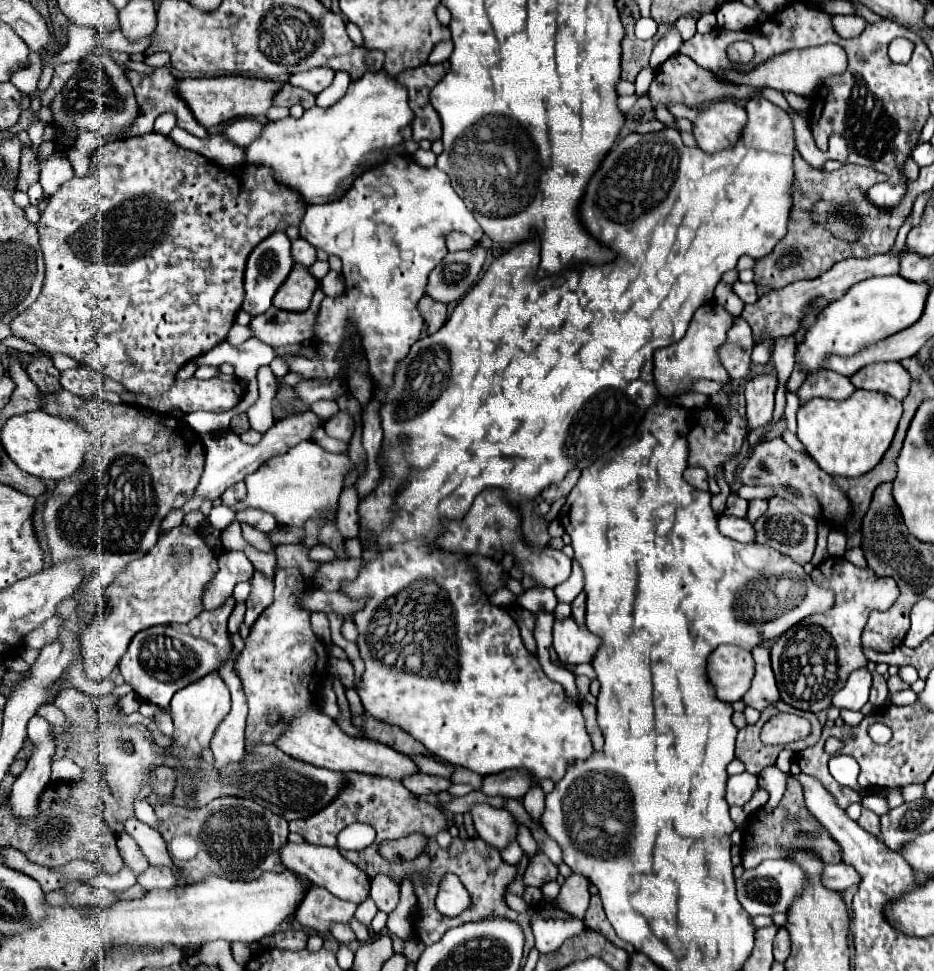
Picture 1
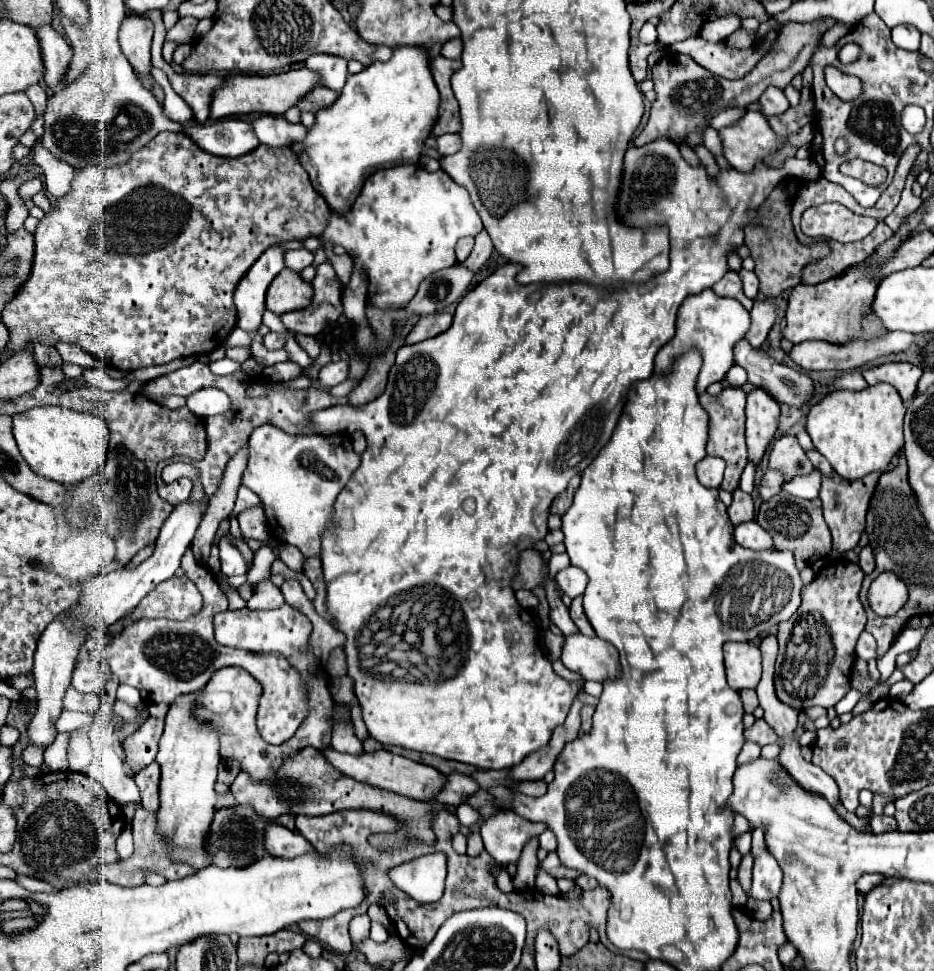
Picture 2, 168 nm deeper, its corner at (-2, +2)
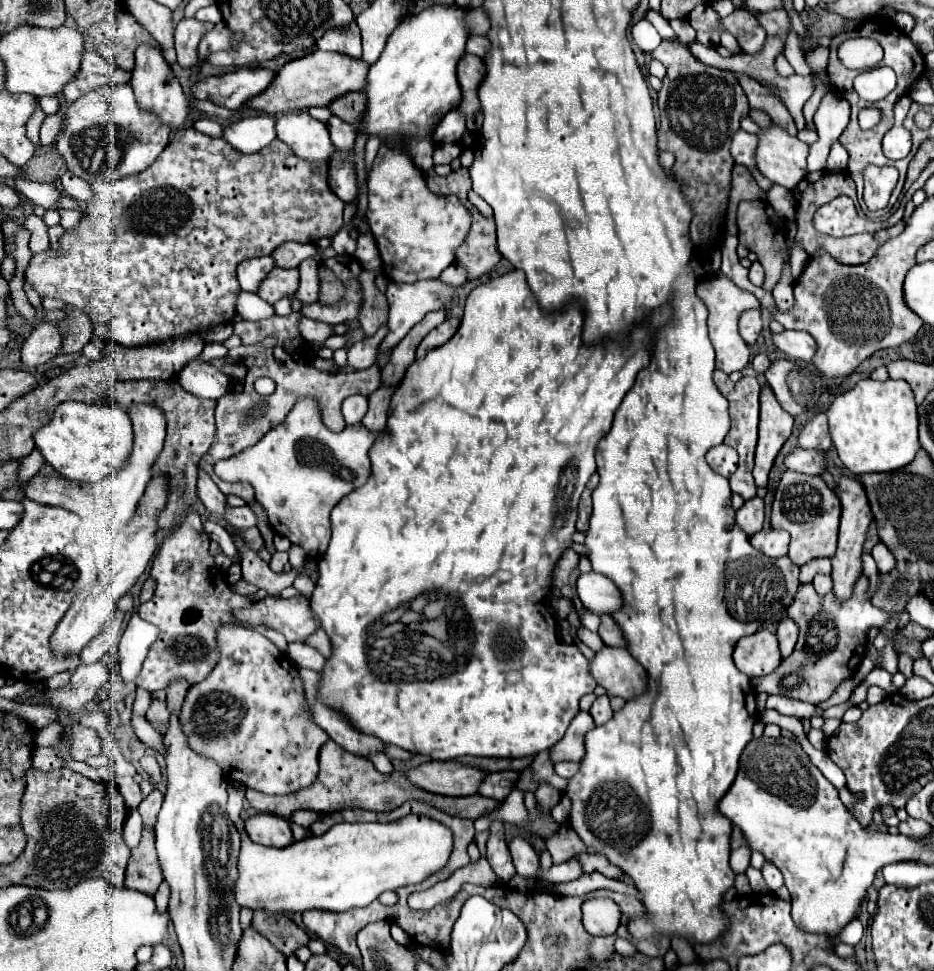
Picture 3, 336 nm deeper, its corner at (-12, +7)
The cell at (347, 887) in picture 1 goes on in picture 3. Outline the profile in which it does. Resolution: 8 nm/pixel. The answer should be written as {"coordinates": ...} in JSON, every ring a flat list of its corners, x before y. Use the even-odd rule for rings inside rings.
{"coordinates":[[252,815,246,819,246,833,254,843,270,847,286,847,294,841,290,821,276,815]]}

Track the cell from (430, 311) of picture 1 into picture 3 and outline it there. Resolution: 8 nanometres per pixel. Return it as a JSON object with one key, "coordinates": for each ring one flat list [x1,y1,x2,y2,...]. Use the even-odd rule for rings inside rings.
{"coordinates":[[448,317,442,325,438,325,434,331,430,331,430,333,424,337,424,341,418,345,418,349,416,349,416,359,422,359,422,357,426,355,426,351,436,349,436,347,448,343,448,341,454,337,454,333,458,331,458,325,460,325,458,319]]}

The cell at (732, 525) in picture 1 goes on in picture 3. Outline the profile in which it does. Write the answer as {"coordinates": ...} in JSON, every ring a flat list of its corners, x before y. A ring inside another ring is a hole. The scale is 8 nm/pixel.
{"coordinates":[[770,529,770,531,760,531,756,535,750,537,750,543,754,549,758,549,760,553,764,553,766,557,778,559,784,557,788,553,788,533,780,531,780,529]]}

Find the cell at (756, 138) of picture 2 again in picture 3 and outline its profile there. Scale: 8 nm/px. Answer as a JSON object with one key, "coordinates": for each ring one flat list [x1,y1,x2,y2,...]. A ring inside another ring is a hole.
{"coordinates":[[774,123,770,129,762,129,758,137,756,163,760,173,776,185,794,189,808,175,808,145]]}

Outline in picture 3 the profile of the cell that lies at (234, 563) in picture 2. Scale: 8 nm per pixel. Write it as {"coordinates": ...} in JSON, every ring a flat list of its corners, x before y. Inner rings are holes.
{"coordinates":[[204,521,202,527,204,527,204,533,208,535,208,539,216,541,228,557,236,559,236,551,238,551,238,549,236,549,236,545,234,545,230,533,224,529,222,523,218,523,218,521]]}

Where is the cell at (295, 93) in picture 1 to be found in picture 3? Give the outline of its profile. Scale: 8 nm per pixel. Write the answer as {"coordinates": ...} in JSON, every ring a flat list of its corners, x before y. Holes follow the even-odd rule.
{"coordinates":[[348,93,330,103,330,111,350,125,358,125,366,111,366,95,364,93]]}

